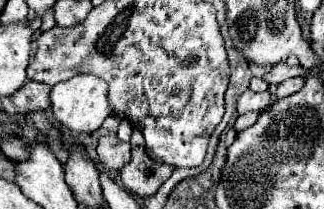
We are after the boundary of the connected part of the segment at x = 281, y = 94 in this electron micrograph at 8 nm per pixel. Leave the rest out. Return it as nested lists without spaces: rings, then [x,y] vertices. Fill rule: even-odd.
[[[292,78],[292,80],[286,80],[286,82],[282,82],[280,86],[278,86],[278,98],[286,98],[286,96],[292,96],[292,94],[296,94],[302,86],[304,86],[306,82],[304,82],[304,78]]]

